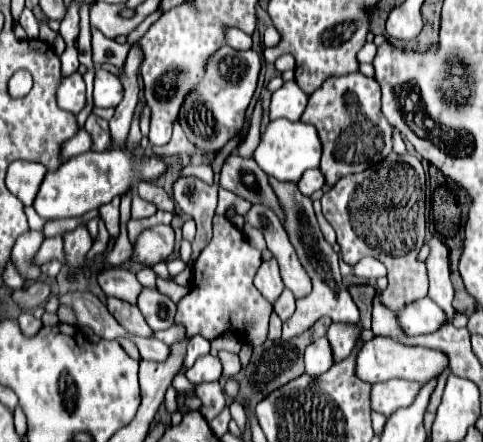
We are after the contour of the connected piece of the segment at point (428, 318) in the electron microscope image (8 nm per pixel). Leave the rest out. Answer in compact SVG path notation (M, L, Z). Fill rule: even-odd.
M423 297L397 311L397 321L399 329L413 337L437 331L445 323L445 313L429 297Z

